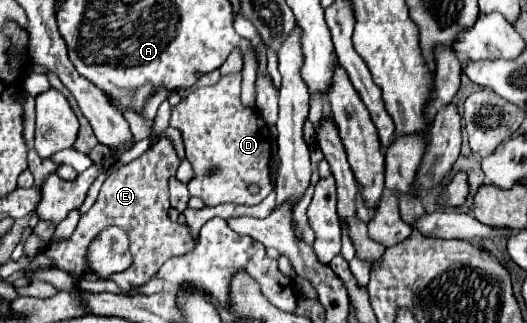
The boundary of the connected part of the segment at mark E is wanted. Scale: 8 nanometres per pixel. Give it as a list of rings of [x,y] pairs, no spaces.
[[[159,138],[145,154],[141,154],[129,164],[119,166],[117,170],[111,170],[111,174],[105,178],[101,186],[97,202],[91,206],[89,212],[81,216],[75,232],[65,240],[51,242],[43,254],[51,258],[53,264],[61,270],[79,274],[79,278],[83,280],[97,280],[99,276],[91,270],[87,260],[87,248],[95,240],[95,236],[99,236],[101,230],[105,230],[107,226],[119,226],[129,236],[129,252],[133,256],[133,264],[119,274],[107,276],[105,280],[113,280],[121,288],[121,292],[129,292],[131,288],[149,282],[155,270],[159,270],[159,266],[165,260],[185,254],[187,250],[193,250],[195,240],[191,240],[187,226],[173,224],[167,216],[169,212],[167,180],[175,176],[177,166],[181,162],[179,158],[175,158],[175,164],[171,164],[171,152],[177,154],[173,142],[169,138]]]

